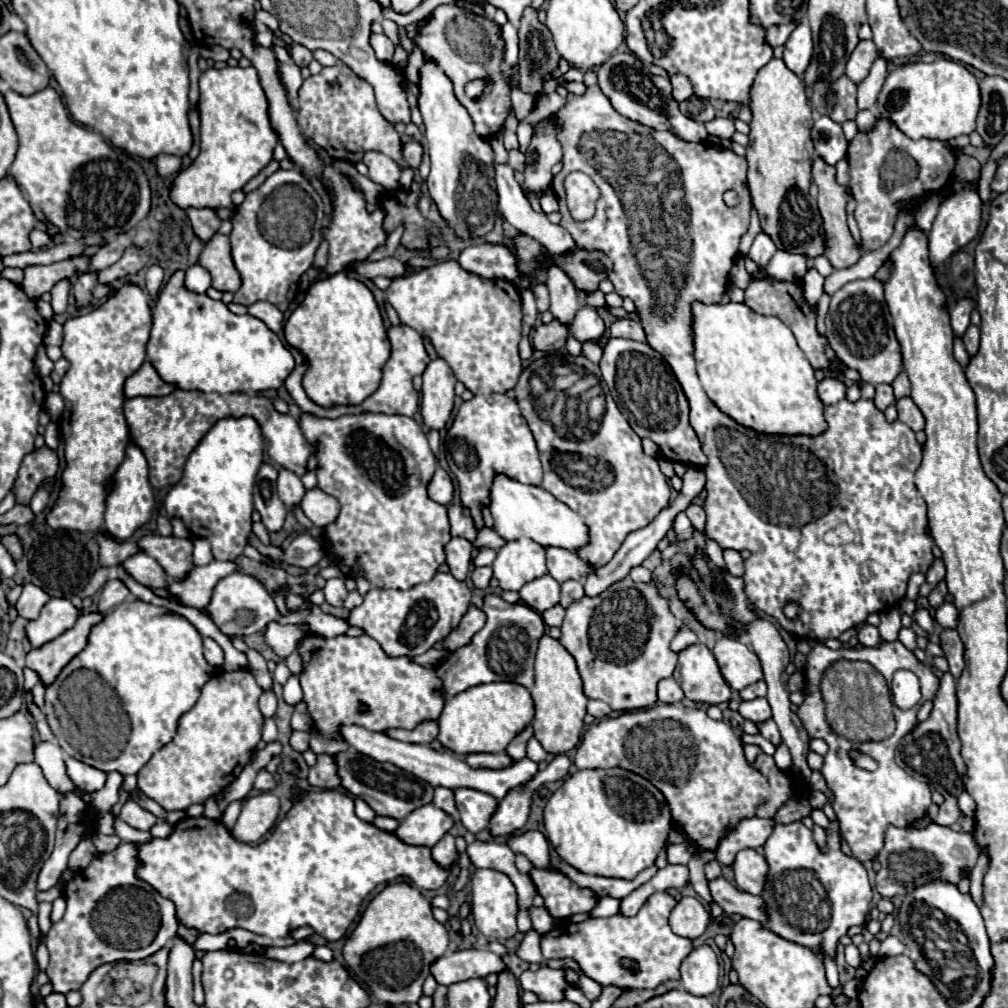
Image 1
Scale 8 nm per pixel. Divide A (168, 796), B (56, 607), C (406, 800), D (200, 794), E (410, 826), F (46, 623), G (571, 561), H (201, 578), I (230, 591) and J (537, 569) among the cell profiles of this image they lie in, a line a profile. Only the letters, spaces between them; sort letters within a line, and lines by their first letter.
A D
B F
C
E
G
H
I
J

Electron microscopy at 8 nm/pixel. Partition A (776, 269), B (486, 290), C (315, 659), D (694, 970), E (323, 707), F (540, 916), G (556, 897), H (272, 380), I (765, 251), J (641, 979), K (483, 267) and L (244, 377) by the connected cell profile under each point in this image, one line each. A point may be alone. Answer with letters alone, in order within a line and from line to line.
A
B
C E
D
F
G
H L
I
J
K

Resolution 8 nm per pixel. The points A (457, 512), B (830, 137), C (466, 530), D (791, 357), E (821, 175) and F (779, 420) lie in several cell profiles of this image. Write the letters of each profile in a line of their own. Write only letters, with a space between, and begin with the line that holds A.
A C
B
D F
E

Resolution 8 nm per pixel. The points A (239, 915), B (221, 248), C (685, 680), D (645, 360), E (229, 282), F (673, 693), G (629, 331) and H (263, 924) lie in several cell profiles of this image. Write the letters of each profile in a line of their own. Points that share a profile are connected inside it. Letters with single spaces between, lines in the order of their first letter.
A H
B E
C
D
F
G

